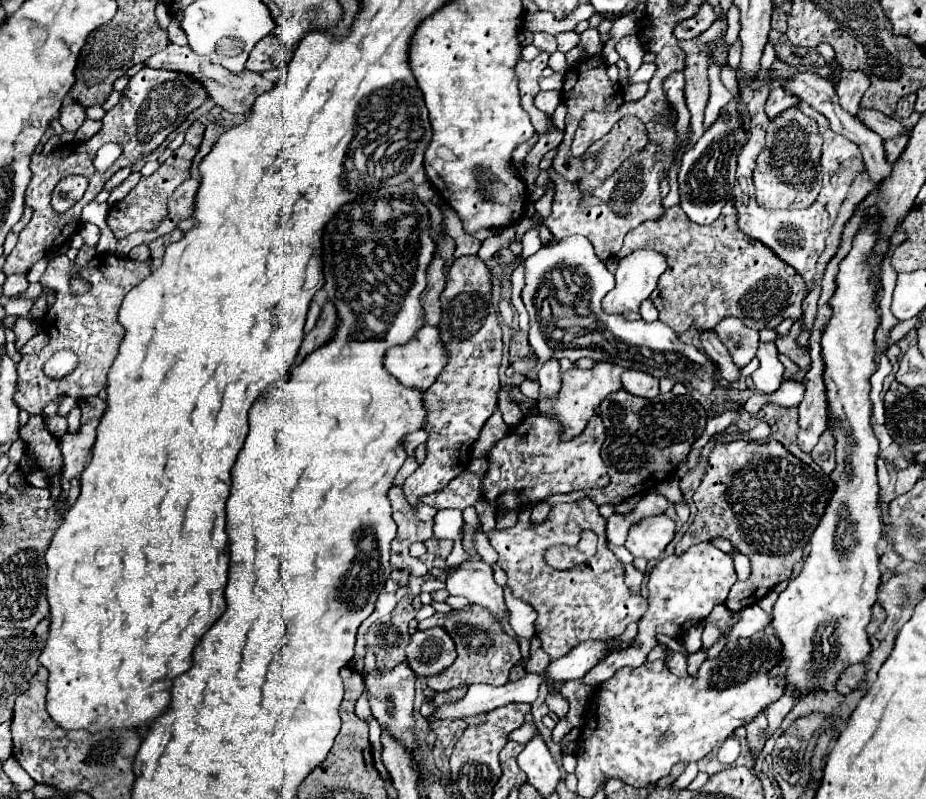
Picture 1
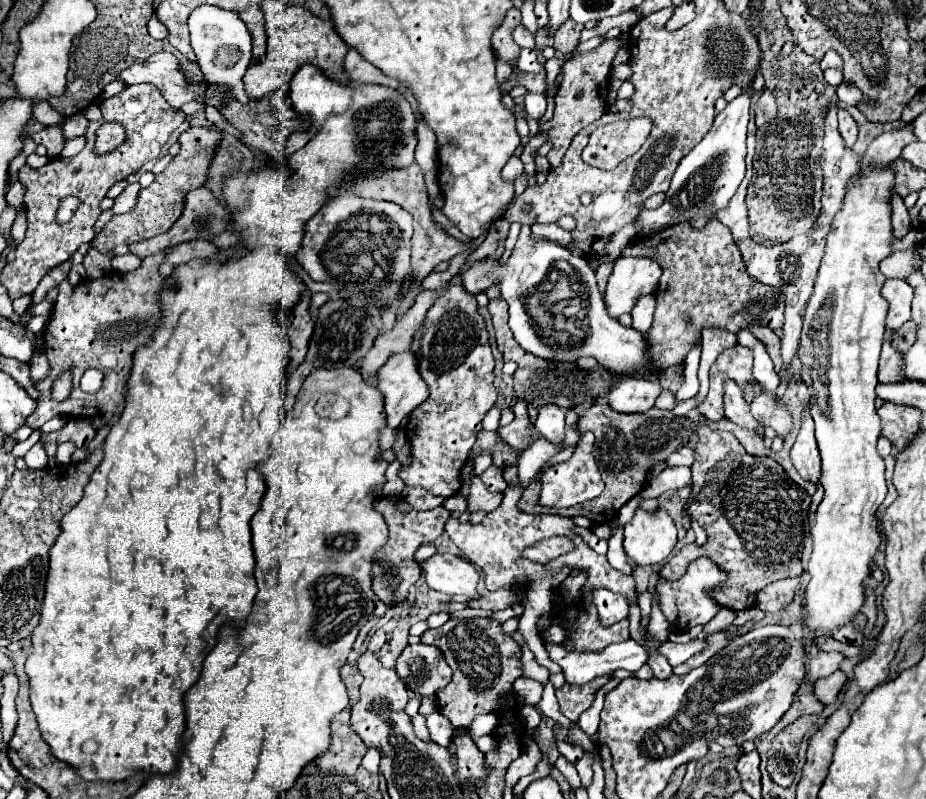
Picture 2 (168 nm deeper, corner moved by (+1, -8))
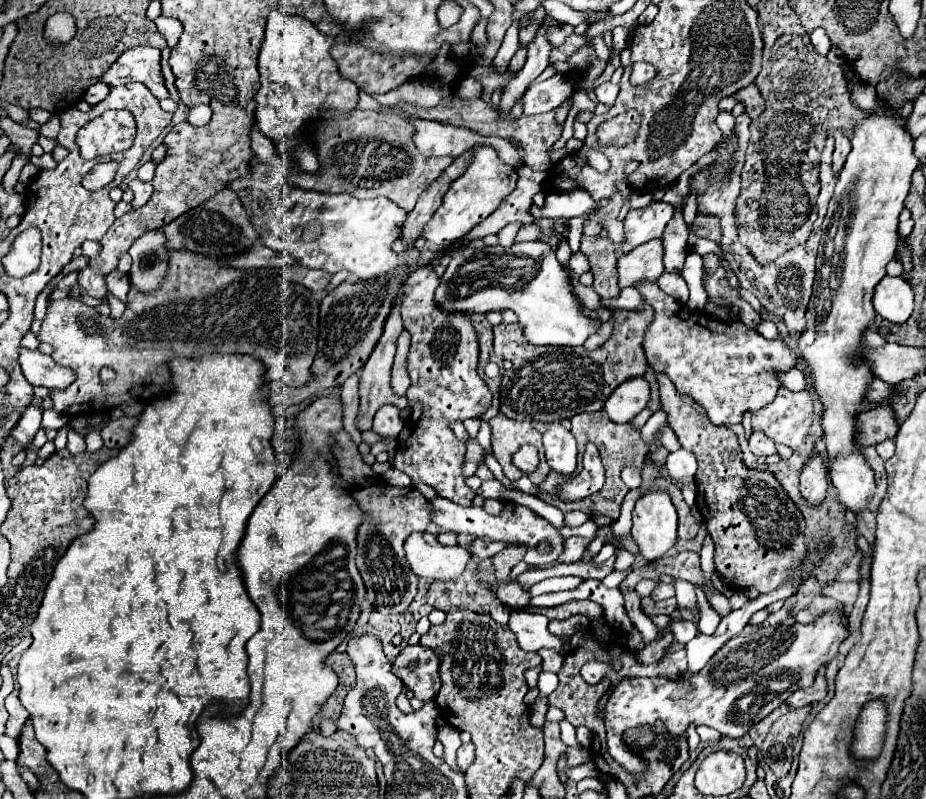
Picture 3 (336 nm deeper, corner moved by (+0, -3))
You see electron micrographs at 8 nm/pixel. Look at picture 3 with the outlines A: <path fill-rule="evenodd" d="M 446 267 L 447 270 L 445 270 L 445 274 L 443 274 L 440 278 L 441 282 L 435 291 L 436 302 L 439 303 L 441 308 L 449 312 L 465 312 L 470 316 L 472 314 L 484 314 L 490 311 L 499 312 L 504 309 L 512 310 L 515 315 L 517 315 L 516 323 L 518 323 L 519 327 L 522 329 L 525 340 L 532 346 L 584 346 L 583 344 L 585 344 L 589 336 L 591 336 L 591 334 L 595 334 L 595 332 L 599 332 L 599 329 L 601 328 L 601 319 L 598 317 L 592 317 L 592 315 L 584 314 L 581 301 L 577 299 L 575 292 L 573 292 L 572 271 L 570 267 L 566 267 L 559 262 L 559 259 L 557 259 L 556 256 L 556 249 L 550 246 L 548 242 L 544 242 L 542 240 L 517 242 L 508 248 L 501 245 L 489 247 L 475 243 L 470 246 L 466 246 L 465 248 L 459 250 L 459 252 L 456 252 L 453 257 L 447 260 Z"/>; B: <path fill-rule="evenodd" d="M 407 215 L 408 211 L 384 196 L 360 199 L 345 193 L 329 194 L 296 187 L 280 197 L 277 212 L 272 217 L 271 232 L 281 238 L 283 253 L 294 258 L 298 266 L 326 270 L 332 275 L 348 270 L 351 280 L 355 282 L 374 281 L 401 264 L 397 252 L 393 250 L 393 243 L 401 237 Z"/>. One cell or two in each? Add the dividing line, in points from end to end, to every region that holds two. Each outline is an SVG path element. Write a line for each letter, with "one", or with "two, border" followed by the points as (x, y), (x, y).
A: one
B: one

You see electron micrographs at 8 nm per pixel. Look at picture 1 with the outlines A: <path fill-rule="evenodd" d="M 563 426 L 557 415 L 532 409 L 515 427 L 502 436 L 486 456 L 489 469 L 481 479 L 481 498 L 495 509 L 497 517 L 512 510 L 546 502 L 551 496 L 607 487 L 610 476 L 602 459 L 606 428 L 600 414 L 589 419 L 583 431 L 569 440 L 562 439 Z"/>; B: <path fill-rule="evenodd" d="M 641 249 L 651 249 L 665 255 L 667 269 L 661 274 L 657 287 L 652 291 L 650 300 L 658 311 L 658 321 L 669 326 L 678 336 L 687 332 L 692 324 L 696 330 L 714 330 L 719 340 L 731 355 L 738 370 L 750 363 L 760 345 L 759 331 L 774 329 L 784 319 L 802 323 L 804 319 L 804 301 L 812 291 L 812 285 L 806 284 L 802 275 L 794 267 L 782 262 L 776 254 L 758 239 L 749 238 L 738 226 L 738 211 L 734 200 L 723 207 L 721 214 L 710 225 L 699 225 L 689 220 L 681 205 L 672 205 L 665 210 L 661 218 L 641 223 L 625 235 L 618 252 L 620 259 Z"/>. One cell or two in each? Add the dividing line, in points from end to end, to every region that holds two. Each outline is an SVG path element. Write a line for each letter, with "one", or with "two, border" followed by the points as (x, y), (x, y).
A: one
B: two, border (714, 329), (724, 316), (731, 315), (740, 318), (758, 332)

